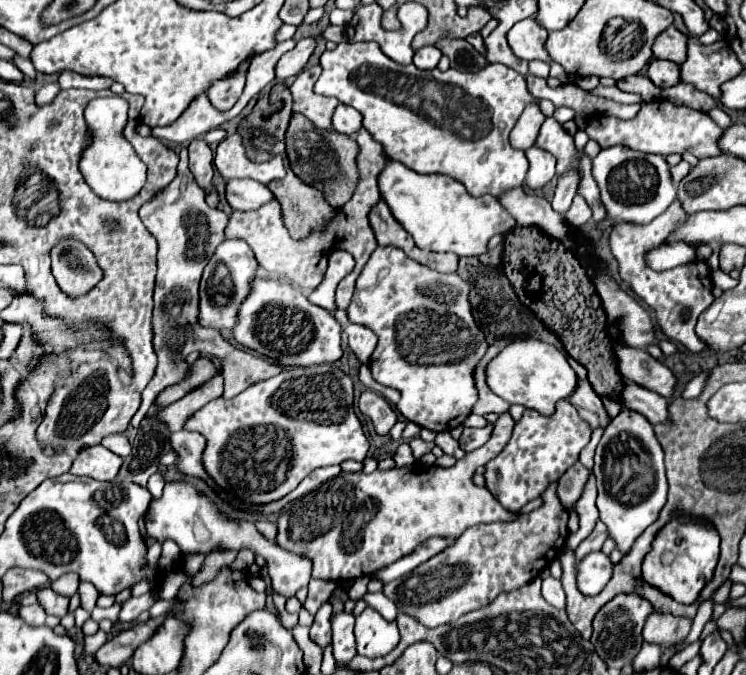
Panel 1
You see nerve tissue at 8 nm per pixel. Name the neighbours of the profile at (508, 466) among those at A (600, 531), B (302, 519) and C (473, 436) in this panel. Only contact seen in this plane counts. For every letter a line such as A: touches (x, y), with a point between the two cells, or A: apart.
A: apart
B: touches (498, 500)
C: apart

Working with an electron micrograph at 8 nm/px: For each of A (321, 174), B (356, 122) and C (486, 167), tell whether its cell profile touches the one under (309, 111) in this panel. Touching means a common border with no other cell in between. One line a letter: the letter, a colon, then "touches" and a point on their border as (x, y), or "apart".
A: touches (312, 122)
B: touches (332, 116)
C: touches (320, 94)

